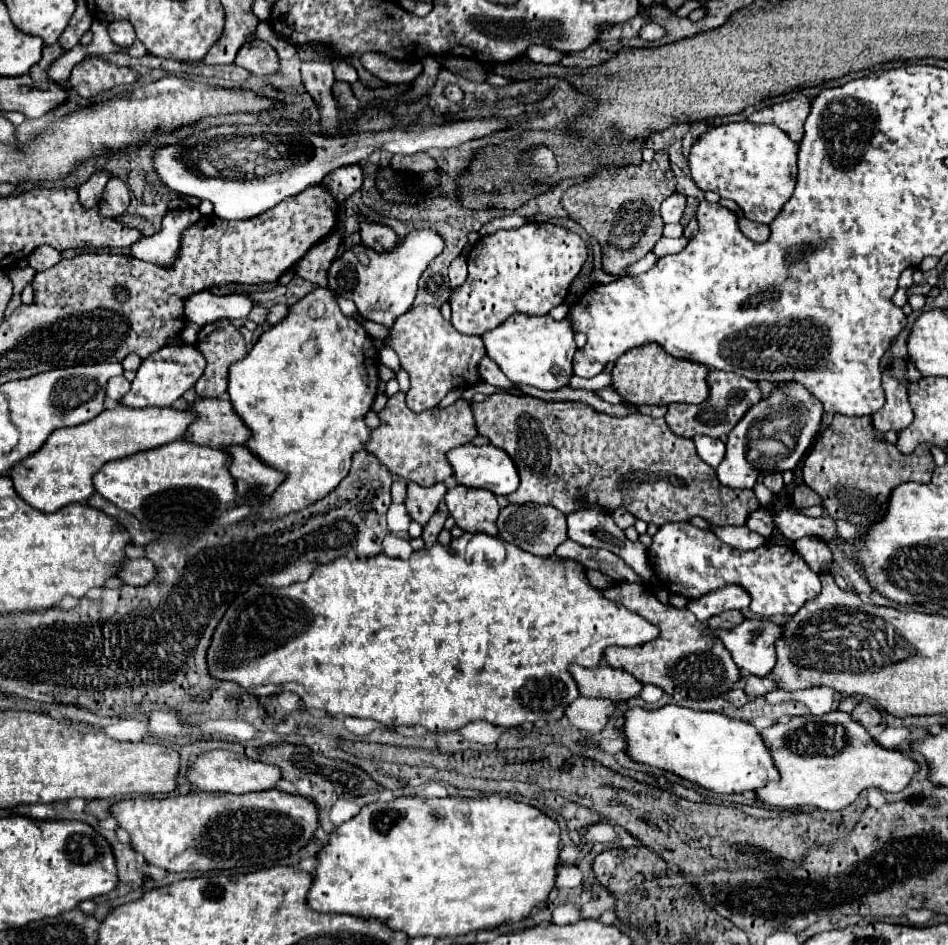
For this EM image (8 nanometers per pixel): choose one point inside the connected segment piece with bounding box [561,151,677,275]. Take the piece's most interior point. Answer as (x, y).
(620, 209)

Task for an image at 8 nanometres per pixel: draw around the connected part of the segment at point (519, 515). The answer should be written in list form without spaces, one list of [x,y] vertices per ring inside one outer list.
[[[523,503],[523,505],[505,505],[497,519],[499,537],[503,541],[515,543],[521,549],[539,555],[539,557],[551,557],[555,549],[567,539],[567,523],[565,515],[557,511],[551,505],[537,505],[537,503]]]

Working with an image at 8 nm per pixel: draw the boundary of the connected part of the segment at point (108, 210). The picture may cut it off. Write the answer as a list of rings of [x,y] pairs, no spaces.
[[[111,177],[105,191],[103,191],[103,199],[99,203],[101,213],[105,217],[119,217],[129,205],[129,189],[127,183],[119,177]]]

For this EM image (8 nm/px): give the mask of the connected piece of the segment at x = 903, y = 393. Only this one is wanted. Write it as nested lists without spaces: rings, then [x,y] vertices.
[[[907,363],[907,371],[903,379],[897,379],[895,375],[891,375],[891,371],[883,373],[883,391],[885,391],[885,407],[881,407],[881,411],[871,415],[873,427],[879,433],[887,433],[887,431],[903,431],[905,427],[909,427],[909,421],[913,421],[913,411],[909,407],[909,385],[917,383],[921,379],[921,373],[917,373],[917,367],[913,367],[913,363]]]

